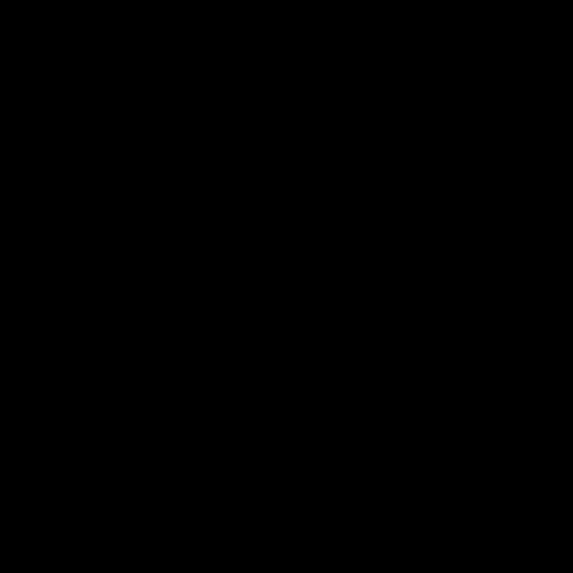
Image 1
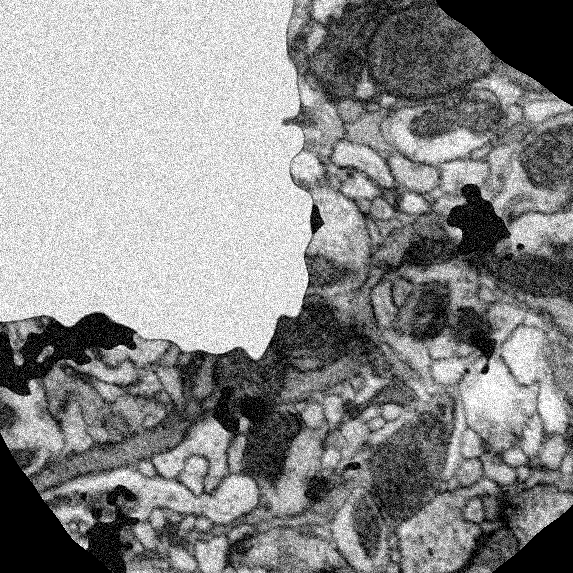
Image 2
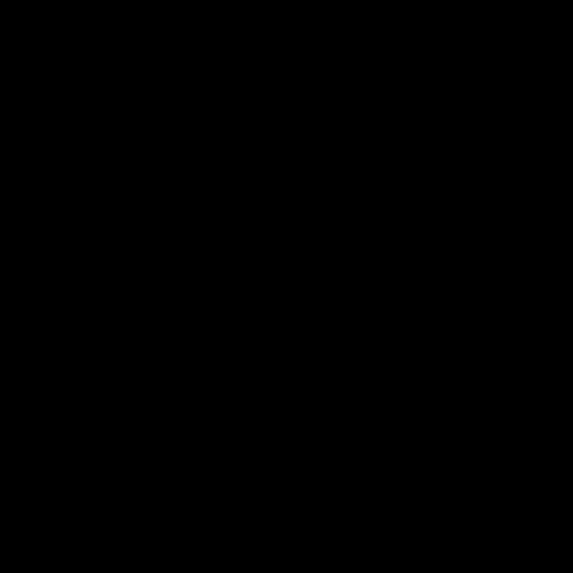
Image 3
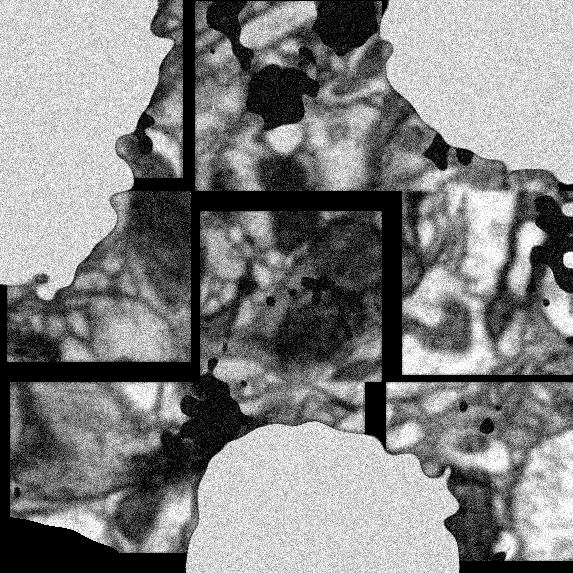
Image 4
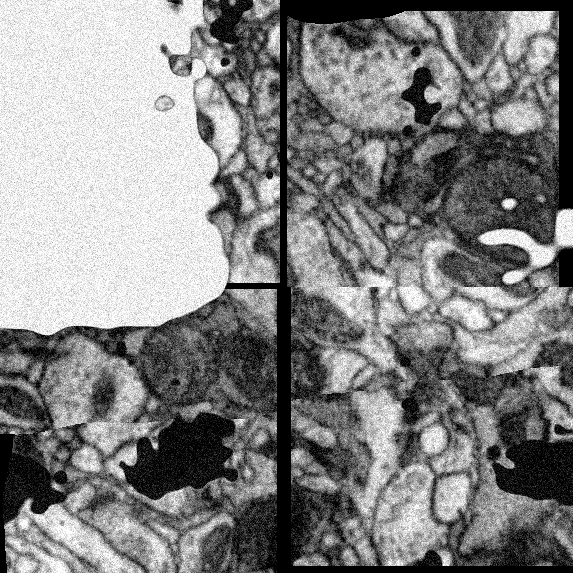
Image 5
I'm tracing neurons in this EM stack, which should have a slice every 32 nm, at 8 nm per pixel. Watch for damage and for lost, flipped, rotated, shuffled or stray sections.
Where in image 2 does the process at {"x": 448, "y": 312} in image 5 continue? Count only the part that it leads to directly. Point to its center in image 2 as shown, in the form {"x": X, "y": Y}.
{"x": 463, "y": 177}

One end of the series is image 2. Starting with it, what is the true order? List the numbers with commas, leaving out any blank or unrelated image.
2, 4, 5

